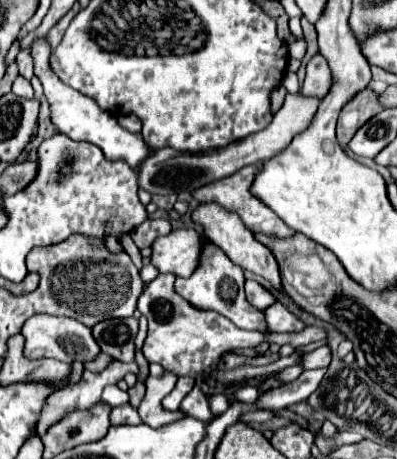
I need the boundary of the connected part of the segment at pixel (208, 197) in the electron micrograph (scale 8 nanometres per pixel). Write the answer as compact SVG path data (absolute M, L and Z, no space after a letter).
M243 167L241 171L237 171L235 175L229 175L225 179L219 179L217 183L209 183L205 187L199 187L195 191L195 199L199 199L201 203L205 201L213 201L213 203L219 203L225 211L229 213L237 213L241 217L241 221L245 223L245 227L251 231L251 233L265 233L265 235L273 235L273 237L291 237L295 235L295 231L291 227L287 227L261 199L257 199L253 193L251 193L251 185L255 181L259 173L259 167Z

